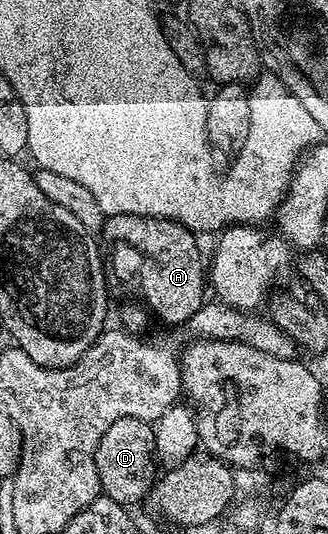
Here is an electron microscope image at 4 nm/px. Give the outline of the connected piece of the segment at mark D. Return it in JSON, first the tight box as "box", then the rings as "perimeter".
{"box":[95,419,157,505],"perimeter":[[[145,419],[113,421],[113,425],[105,429],[95,450],[95,477],[102,494],[124,505],[142,504],[146,500],[157,471],[153,462],[154,441],[152,424]]]}

